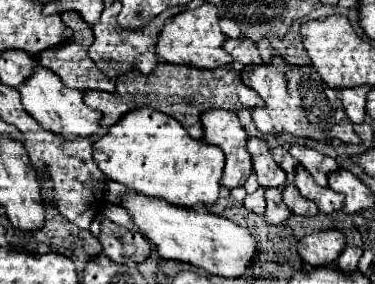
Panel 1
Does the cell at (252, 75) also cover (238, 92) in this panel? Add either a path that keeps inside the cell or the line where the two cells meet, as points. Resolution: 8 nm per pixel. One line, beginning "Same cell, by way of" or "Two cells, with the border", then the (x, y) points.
Two cells, with the border (241, 67), (241, 78), (244, 85), (253, 89), (265, 103), (265, 107), (256, 107), (251, 110)

